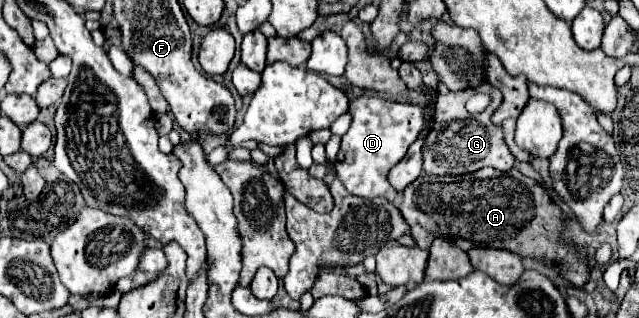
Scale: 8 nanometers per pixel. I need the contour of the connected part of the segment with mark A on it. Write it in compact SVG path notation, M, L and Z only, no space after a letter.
M483 167L471 175L437 177L423 173L403 191L399 211L411 227L411 237L419 247L431 245L435 237L445 237L463 251L473 247L495 247L521 257L543 257L547 263L555 263L555 269L575 285L583 285L589 279L585 261L553 237L561 231L561 209L535 179L521 175L517 169L497 171L493 167Z

